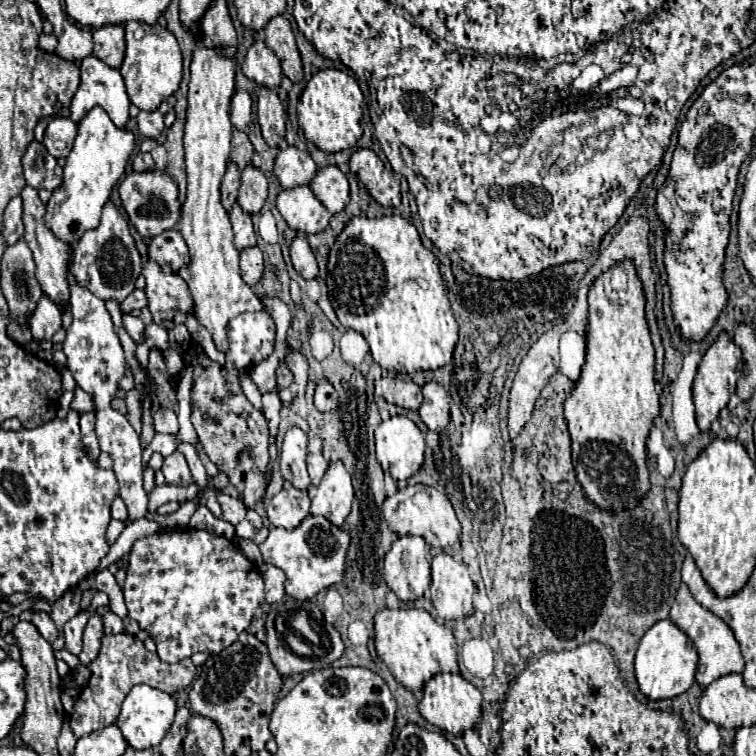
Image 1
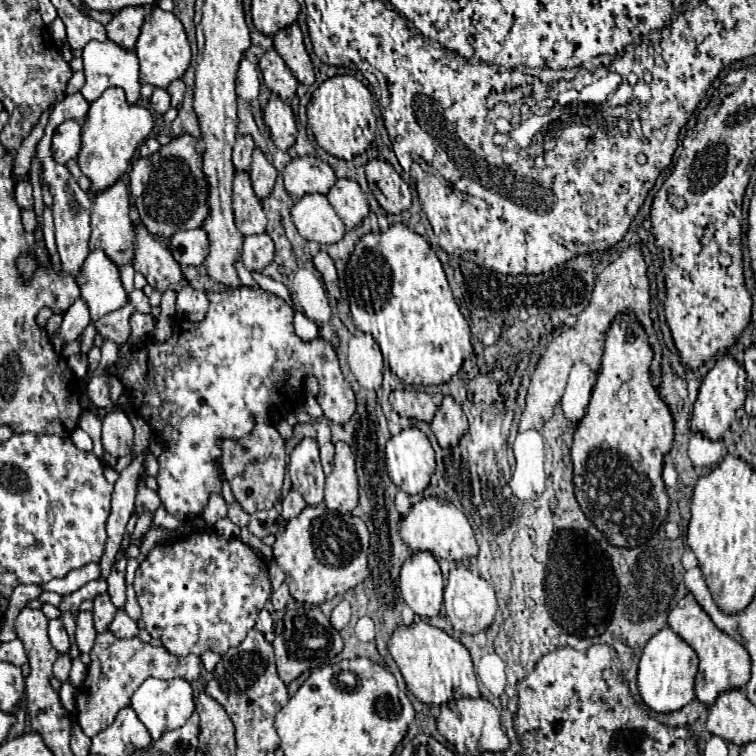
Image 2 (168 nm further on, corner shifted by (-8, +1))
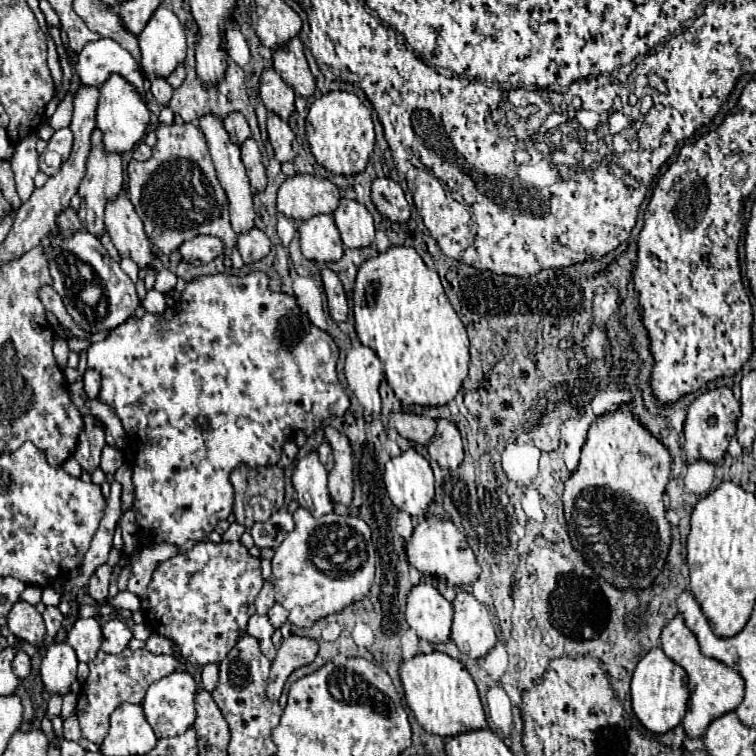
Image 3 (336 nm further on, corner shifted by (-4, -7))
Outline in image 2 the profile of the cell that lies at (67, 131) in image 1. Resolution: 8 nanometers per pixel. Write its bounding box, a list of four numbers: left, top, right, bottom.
[52,121,80,163]

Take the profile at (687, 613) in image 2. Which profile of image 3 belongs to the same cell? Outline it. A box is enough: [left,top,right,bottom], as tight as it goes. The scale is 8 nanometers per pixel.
[662,615,744,739]

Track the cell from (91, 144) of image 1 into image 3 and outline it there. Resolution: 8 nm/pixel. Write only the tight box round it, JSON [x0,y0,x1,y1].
[96,73,150,153]

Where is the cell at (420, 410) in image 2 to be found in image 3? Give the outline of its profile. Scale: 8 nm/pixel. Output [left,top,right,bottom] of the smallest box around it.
[392,413,436,445]

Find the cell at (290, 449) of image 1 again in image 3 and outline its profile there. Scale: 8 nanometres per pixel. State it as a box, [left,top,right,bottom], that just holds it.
[292,451,334,517]

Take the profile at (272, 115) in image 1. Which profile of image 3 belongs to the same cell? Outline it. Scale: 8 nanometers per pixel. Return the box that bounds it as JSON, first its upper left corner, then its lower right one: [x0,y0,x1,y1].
[268,113,296,163]

